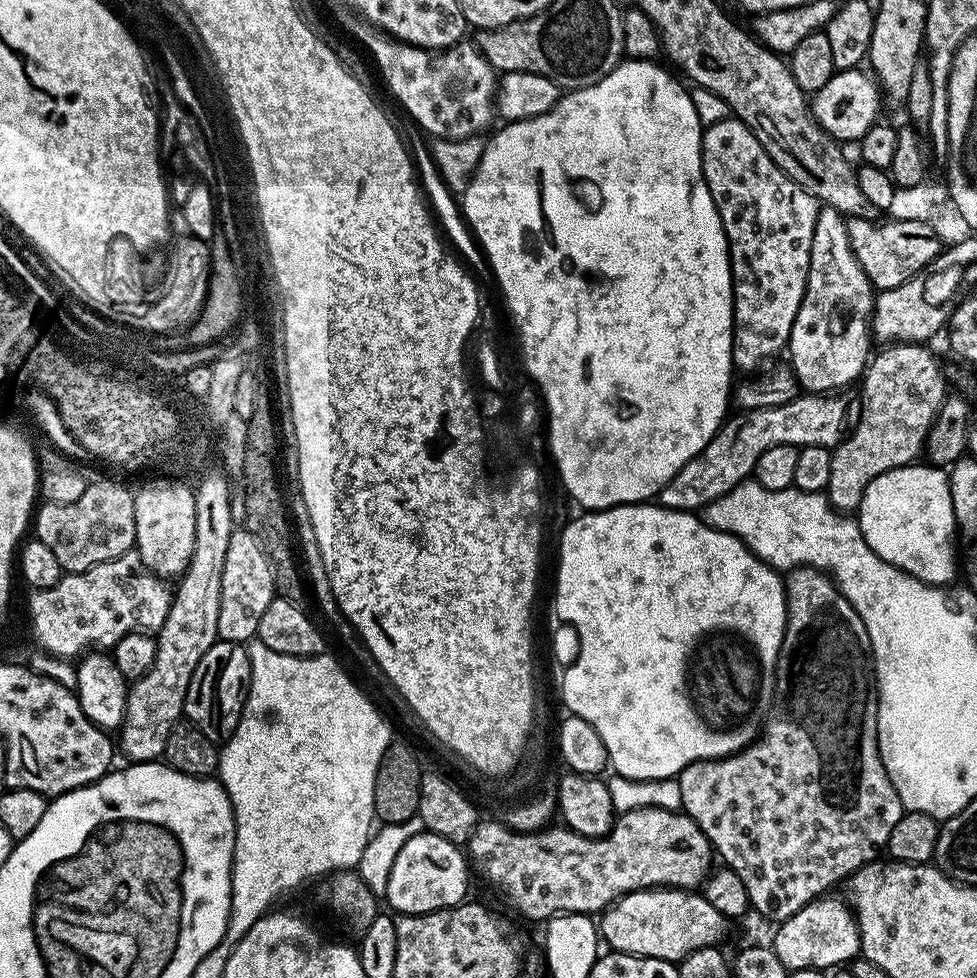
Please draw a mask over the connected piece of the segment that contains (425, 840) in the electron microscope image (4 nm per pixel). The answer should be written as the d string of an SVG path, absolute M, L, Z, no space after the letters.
M427 830L410 838L399 850L390 868L389 881L383 892L391 911L405 916L421 916L465 903L470 864L465 853L446 838Z

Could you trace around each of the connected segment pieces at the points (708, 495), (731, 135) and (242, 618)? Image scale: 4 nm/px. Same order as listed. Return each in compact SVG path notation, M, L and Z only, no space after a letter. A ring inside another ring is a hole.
M797 394L785 404L749 408L741 411L740 417L729 415L711 442L662 486L658 497L660 507L699 513L707 504L749 479L756 471L758 458L762 458L762 453L770 450L770 446L835 448L846 435L844 423L848 420L848 412L842 397L840 394Z
M729 118L709 124L703 129L700 138L700 157L702 158L702 174L706 186L710 190L710 198L714 198L714 206L718 210L718 218L724 227L724 233L728 239L728 261L732 267L732 363L737 369L740 368L744 374L752 374L759 364L767 362L771 356L776 356L779 352L783 353L788 347L790 330L794 326L794 318L798 314L798 306L802 306L802 298L806 290L808 281L808 271L810 270L810 242L814 242L814 222L818 222L818 210L822 206L816 197L810 195L798 182L794 182L779 166L766 154L762 142L754 138L754 134L742 121L735 118Z
M247 530L233 531L230 547L226 550L226 566L222 566L222 590L220 591L220 605L218 606L218 637L235 644L244 644L255 637L258 622L262 622L262 614L266 606L274 599L274 577L268 553L259 544L254 534Z

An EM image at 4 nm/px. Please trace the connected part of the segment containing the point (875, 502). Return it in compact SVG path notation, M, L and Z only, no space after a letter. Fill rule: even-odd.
M913 462L905 468L884 472L870 486L866 486L858 509L858 523L870 550L878 554L895 568L909 572L924 584L948 586L958 572L958 529L954 518L954 502L950 498L948 472L940 466L929 466L924 462Z

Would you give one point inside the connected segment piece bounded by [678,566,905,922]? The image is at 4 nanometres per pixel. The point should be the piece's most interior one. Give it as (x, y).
(806, 804)

